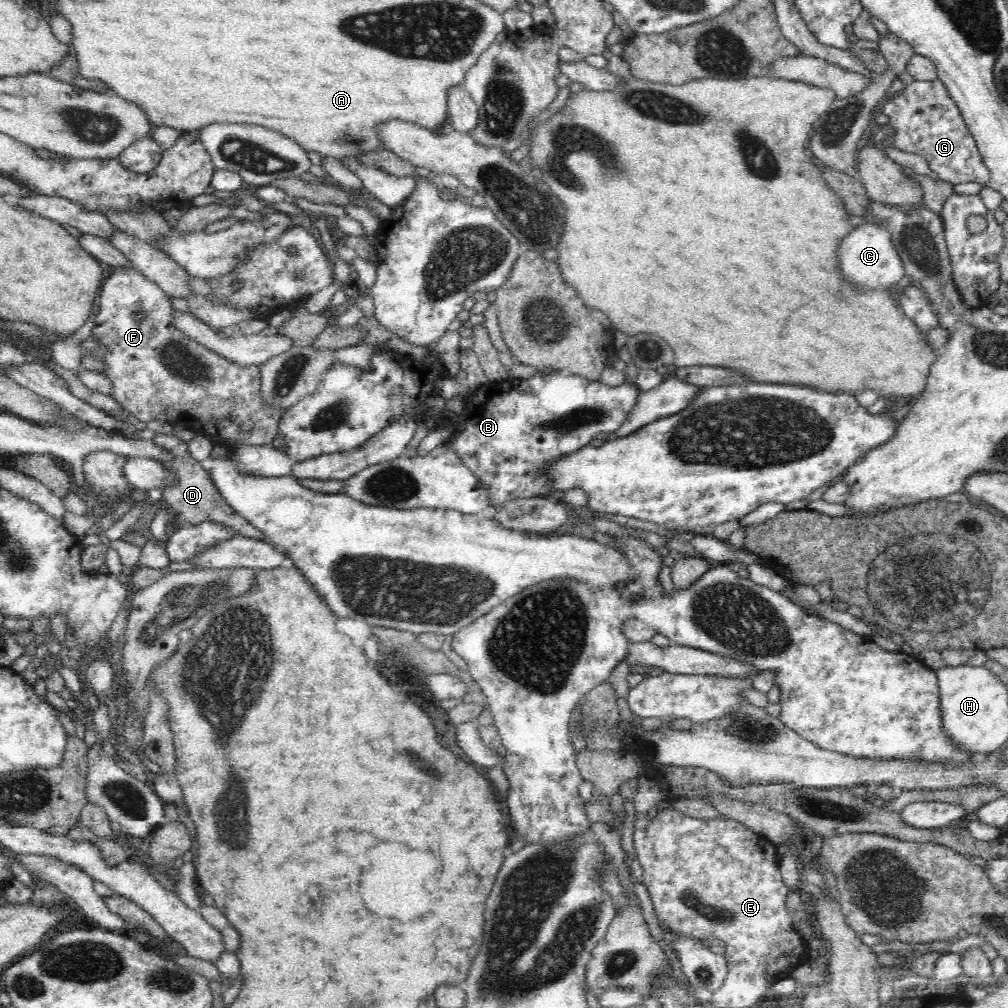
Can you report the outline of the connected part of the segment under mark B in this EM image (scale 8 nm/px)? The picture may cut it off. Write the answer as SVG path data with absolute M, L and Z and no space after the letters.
M554 372L550 375L534 374L528 379L509 377L501 382L482 384L464 398L464 407L454 417L442 416L431 423L431 431L448 429L450 438L444 444L450 447L475 478L488 491L488 504L499 508L507 500L521 498L558 497L552 489L550 468L565 456L574 454L588 446L598 432L613 435L625 422L630 420L634 408L638 406L641 389L637 385L623 383L612 387L601 381L590 381L579 375Z

